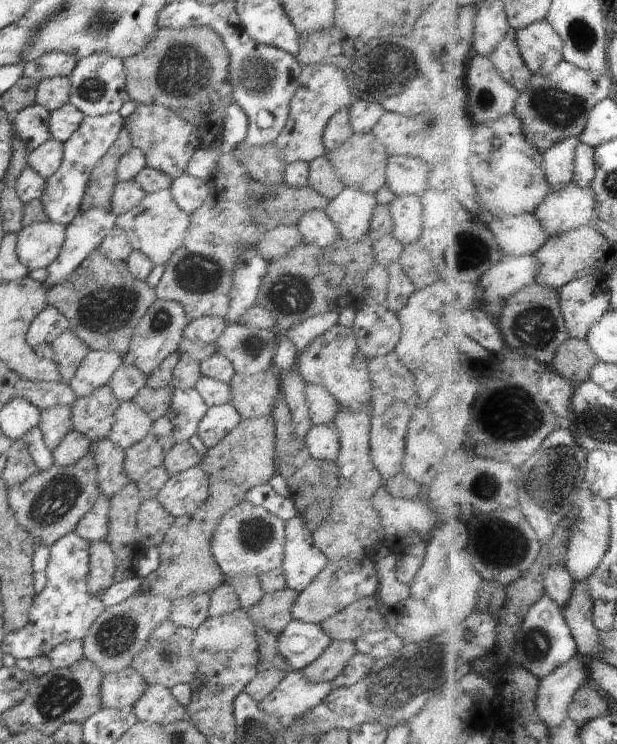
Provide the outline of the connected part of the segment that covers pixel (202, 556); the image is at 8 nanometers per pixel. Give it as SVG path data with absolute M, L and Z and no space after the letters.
M261 417L255 420L243 419L240 425L235 430L232 430L217 446L207 450L201 458L198 467L209 477L208 499L201 506L198 506L198 509L193 514L175 518L172 528L168 530L165 540L159 546L160 565L147 578L142 579L138 592L148 595L161 595L172 602L179 597L186 597L190 594L211 594L216 588L223 586L226 582L226 577L220 571L211 554L211 539L220 518L228 510L245 501L247 493L252 488L265 484L277 473L275 445L275 428L272 421L270 418Z

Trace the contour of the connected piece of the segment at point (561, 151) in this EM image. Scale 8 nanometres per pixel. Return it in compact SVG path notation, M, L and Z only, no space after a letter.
M571 137L544 152L548 179L558 189L575 181L577 151L582 138Z

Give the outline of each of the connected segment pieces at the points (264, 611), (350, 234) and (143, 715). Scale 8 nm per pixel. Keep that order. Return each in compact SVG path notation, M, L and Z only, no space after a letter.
M286 588L272 595L266 595L258 605L246 612L257 627L266 628L280 636L293 620L291 609L298 596L298 593Z
M345 187L324 210L338 228L343 242L356 242L369 234L369 225L377 206L376 196Z
M148 685L144 695L130 712L138 721L154 725L172 725L174 722L190 721L186 707L174 699L170 689L161 685Z

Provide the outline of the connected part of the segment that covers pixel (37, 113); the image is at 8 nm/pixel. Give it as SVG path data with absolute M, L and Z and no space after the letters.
M35 104L11 116L14 134L19 137L28 152L51 140L50 114L46 108Z

